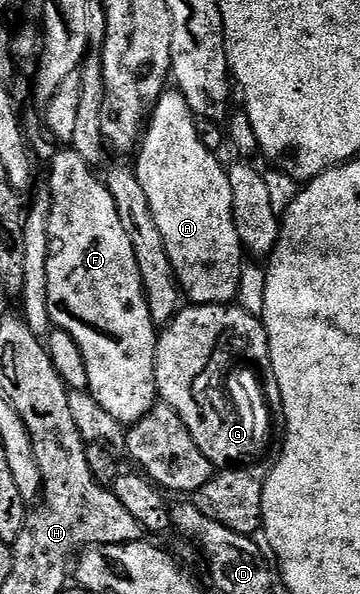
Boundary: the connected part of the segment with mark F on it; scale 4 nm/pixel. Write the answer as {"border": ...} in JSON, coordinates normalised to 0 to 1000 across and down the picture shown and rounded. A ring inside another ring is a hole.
{"border":[[[194,247],[161,253],[139,268],[128,313],[142,328],[133,397],[153,421],[133,434],[128,453],[136,507],[128,525],[206,576],[222,582],[233,625],[244,630],[242,657],[306,700],[333,714],[364,715],[433,684],[433,636],[428,635],[431,579],[406,581],[406,567],[431,566],[431,551],[394,466],[386,463],[383,424],[339,372],[333,345],[311,332],[292,306],[261,295],[264,286]]]}

